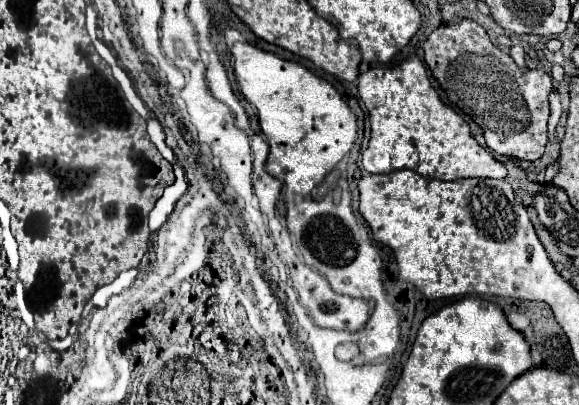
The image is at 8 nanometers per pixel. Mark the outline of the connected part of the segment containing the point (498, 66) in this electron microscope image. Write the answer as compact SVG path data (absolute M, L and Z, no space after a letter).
M456 17L452 23L440 25L436 31L432 31L432 35L424 43L424 59L432 71L432 77L444 89L448 101L464 115L472 117L472 121L476 121L476 125L484 131L486 145L494 153L526 161L536 161L542 157L548 143L548 93L552 91L552 79L548 73L544 73L542 69L522 73L512 57L498 49L476 21L466 17Z

